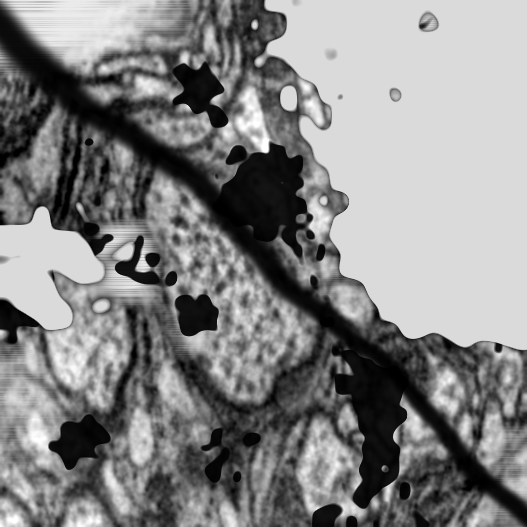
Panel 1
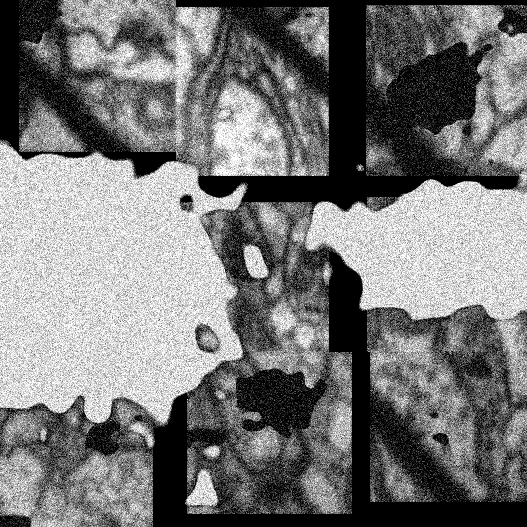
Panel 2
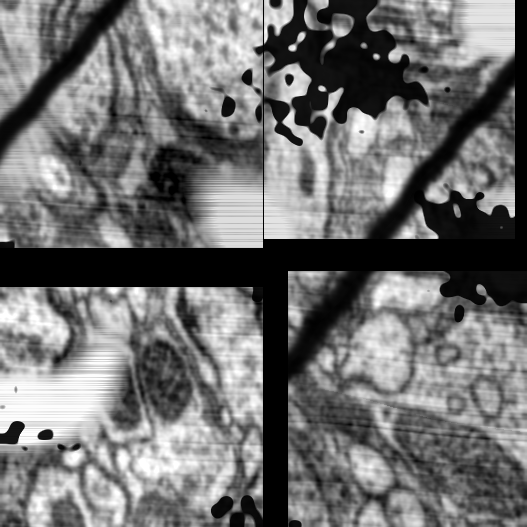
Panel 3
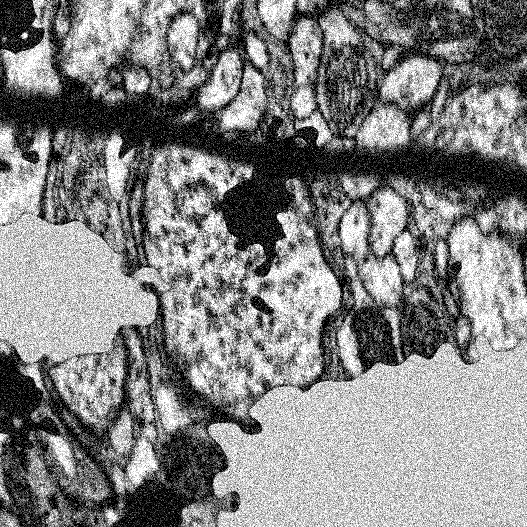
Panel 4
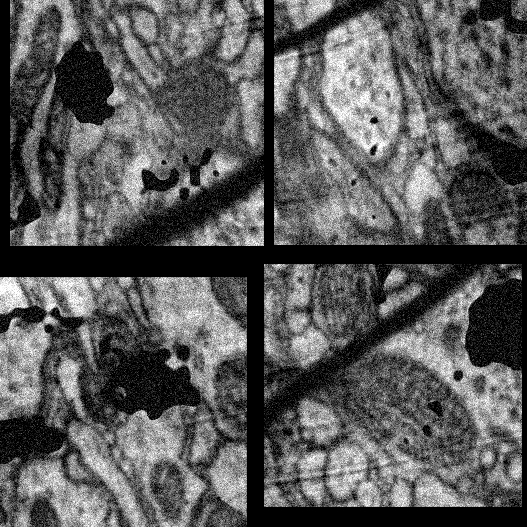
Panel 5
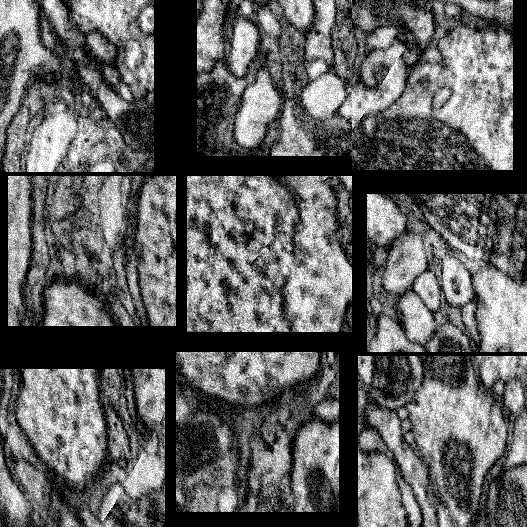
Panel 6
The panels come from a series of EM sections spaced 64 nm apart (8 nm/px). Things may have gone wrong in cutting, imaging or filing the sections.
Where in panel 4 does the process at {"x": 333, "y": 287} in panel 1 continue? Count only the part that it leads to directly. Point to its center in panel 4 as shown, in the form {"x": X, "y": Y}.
{"x": 382, "y": 278}

